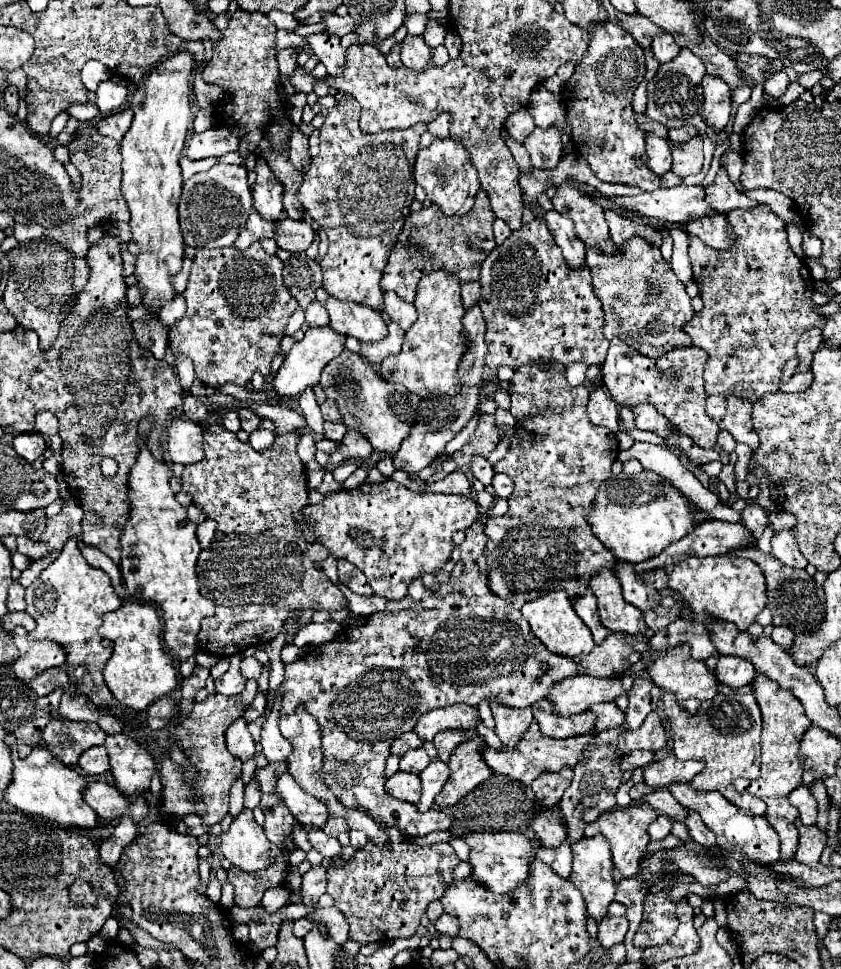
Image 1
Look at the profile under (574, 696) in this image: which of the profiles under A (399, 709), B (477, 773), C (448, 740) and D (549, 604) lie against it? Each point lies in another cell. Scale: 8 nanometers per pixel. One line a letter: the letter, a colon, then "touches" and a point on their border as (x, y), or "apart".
A: touches (562, 679)
B: apart
C: apart
D: apart

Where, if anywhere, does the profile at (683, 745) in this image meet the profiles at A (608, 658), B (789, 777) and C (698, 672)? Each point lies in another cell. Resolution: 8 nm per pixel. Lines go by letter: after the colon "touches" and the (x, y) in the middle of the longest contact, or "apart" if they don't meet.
A: apart
B: touches (760, 761)
C: touches (684, 707)

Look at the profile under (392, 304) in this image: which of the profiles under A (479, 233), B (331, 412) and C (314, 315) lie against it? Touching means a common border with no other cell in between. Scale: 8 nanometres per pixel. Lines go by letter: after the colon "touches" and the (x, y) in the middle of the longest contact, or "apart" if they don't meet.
A: touches (398, 296)
B: apart
C: apart

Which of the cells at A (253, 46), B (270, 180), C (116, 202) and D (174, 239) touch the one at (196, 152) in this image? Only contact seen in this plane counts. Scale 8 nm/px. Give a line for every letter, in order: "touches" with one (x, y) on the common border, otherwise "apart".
A: touches (232, 132)
B: apart
C: apart
D: touches (186, 142)

